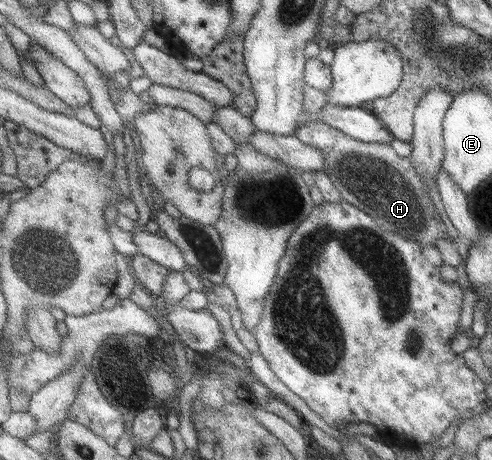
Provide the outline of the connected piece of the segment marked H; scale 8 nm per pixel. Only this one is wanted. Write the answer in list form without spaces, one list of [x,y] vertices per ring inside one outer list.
[[[310,120],[303,124],[299,137],[304,144],[317,148],[325,156],[325,171],[331,175],[343,200],[369,213],[382,228],[426,247],[439,240],[450,239],[427,191],[425,180],[409,156],[398,156],[390,144],[368,144],[355,140],[322,121]]]

